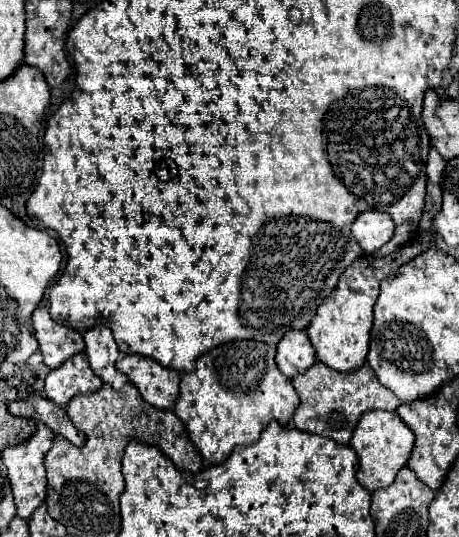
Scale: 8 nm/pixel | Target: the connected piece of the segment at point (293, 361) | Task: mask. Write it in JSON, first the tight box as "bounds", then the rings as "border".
{"bounds":[277,329,315,379],"border":[[[289,329],[277,343],[277,367],[283,375],[293,379],[315,363],[315,349],[303,329]]]}

